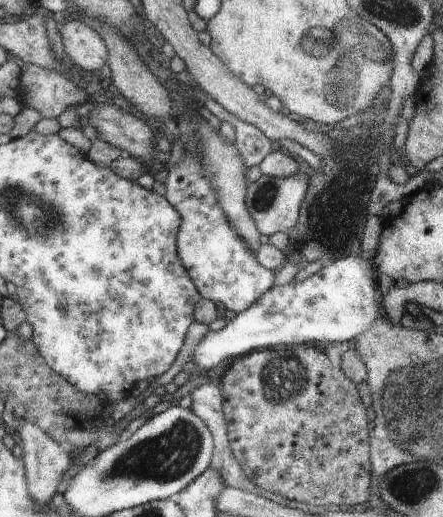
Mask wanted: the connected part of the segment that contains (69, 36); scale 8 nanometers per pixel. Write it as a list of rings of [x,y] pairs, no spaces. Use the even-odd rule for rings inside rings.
[[[69,20],[60,30],[64,50],[71,62],[81,69],[102,69],[107,65],[110,51],[106,41],[89,24]]]

